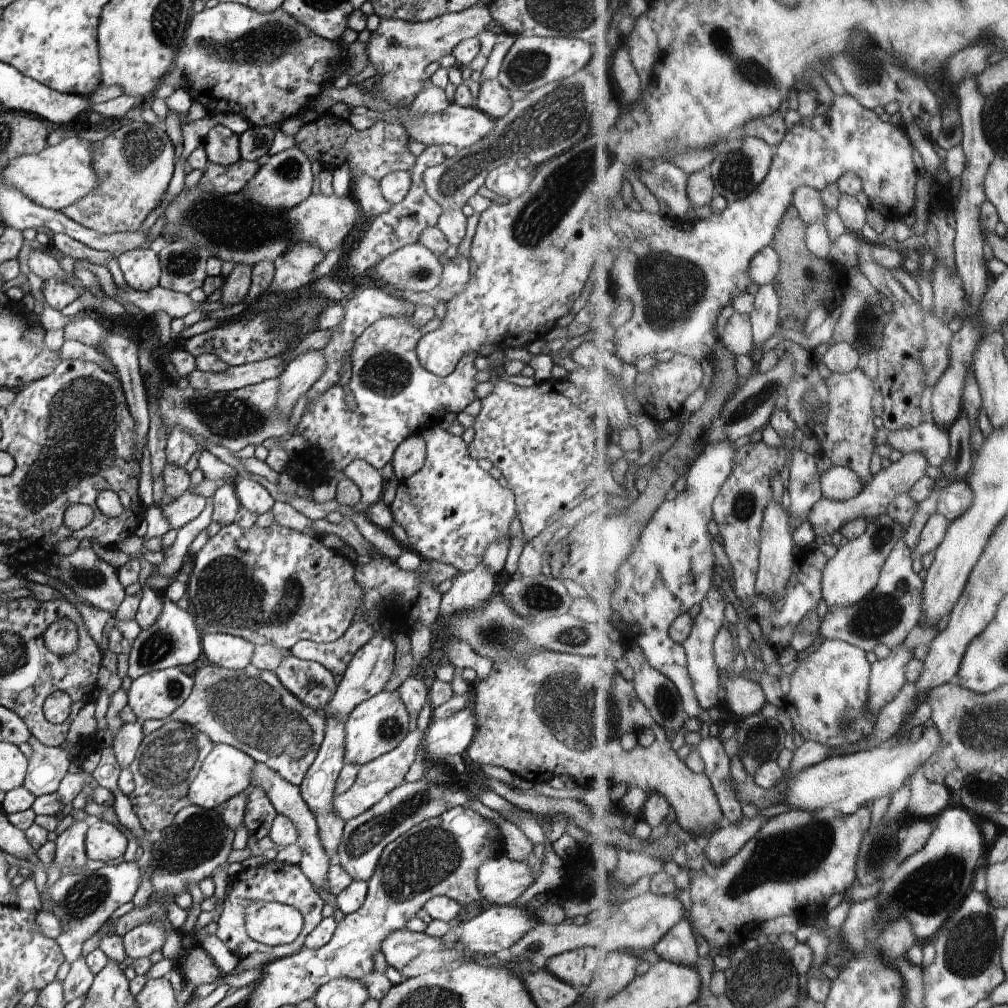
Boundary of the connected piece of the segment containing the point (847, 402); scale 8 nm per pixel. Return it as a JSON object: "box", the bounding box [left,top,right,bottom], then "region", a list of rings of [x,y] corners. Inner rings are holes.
{"box":[817,368,878,482],"region":[[[857,368],[849,373],[832,370],[829,376],[833,392],[831,405],[827,407],[828,418],[825,423],[817,426],[817,435],[823,440],[825,453],[832,459],[834,465],[846,465],[857,470],[868,482],[874,476],[872,462],[874,452],[878,448],[878,424],[876,424],[876,410],[874,398],[878,396],[875,380],[872,380],[862,368]]]}

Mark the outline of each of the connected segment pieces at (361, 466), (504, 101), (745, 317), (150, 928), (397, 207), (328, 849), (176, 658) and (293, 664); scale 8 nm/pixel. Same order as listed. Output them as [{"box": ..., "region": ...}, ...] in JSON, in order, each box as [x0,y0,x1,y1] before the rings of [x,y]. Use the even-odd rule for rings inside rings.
[{"box":[343,459,386,509],"region":[[[356,459],[343,472],[361,490],[360,506],[362,508],[368,509],[381,500],[386,484],[377,468],[365,460]]]},{"box":[474,79,513,120],"region":[[[498,79],[486,82],[480,80],[480,83],[480,95],[474,106],[494,120],[503,117],[513,105],[508,95],[509,90]]]},{"box":[723,313,757,355],"region":[[[735,313],[728,322],[723,335],[726,344],[737,355],[752,354],[757,347],[751,313]]]},{"box":[123,921,167,961],"region":[[[148,921],[131,928],[123,937],[125,952],[130,961],[148,958],[163,947],[167,937],[162,921]]]},{"box":[346,144,458,278],"region":[[[448,144],[430,145],[422,154],[415,157],[415,163],[410,170],[411,187],[409,193],[401,203],[396,203],[388,212],[375,217],[370,226],[368,226],[368,230],[363,234],[360,242],[352,248],[348,256],[348,268],[346,268],[346,274],[350,278],[362,274],[368,268],[372,268],[379,260],[386,258],[395,250],[414,244],[419,240],[419,236],[425,228],[437,226],[443,208],[428,194],[423,174],[427,168],[435,167],[442,161],[450,158],[456,153],[456,150],[458,150],[456,146]]]},{"box":[300,717,346,860],"region":[[[330,717],[325,722],[325,735],[321,742],[318,754],[311,764],[311,767],[305,772],[303,781],[300,783],[300,792],[309,809],[314,813],[319,828],[319,839],[324,852],[329,860],[332,860],[338,852],[341,836],[345,822],[336,814],[333,798],[335,795],[335,784],[345,765],[345,722],[346,719],[338,720],[336,717]]]},{"box":[121,596,203,681],"region":[[[163,596],[163,609],[158,620],[151,627],[141,629],[132,646],[126,638],[121,641],[121,653],[129,654],[127,681],[152,671],[192,664],[203,652],[199,631],[191,610],[181,609]]]},{"box":[274,654,337,709],"region":[[[292,654],[289,657],[285,657],[274,673],[292,696],[313,709],[324,709],[329,704],[337,686],[334,683],[334,675],[319,662],[299,659]]]}]

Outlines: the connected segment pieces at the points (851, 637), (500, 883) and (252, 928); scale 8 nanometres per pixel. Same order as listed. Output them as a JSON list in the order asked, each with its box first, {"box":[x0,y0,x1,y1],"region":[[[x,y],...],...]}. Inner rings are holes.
[{"box":[820,540,926,651],"region":[[[902,540],[886,563],[878,587],[854,605],[830,607],[820,628],[823,636],[851,642],[867,651],[878,648],[880,644],[886,644],[892,650],[901,647],[925,615],[926,580],[914,570],[916,556],[908,541]]]},{"box":[477,853,538,906],"region":[[[500,853],[479,868],[477,885],[489,906],[514,905],[538,875],[527,860],[515,861]]]},{"box":[245,901,303,946],"region":[[[254,901],[245,908],[245,929],[253,941],[268,946],[290,944],[298,938],[303,916],[292,905]]]}]

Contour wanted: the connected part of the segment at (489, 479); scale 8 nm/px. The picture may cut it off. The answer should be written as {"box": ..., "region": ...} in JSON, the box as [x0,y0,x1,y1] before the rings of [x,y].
{"box":[390,427,517,573],"region":[[[440,427],[432,428],[432,430],[426,430],[422,432],[422,436],[427,444],[427,455],[424,461],[424,466],[422,466],[418,472],[412,474],[412,476],[409,476],[398,483],[398,486],[396,487],[395,499],[390,506],[393,519],[398,525],[402,526],[402,528],[406,530],[406,534],[409,538],[409,544],[407,547],[410,548],[410,550],[415,551],[422,559],[438,560],[438,562],[452,564],[452,566],[455,566],[458,569],[459,573],[470,571],[483,562],[485,552],[488,550],[489,546],[492,543],[496,543],[500,538],[502,538],[502,536],[504,539],[510,538],[510,547],[512,546],[512,539],[508,530],[510,530],[512,520],[514,520],[514,517],[517,516],[515,494],[509,489],[509,487],[500,486],[498,481],[495,480],[494,477],[488,473],[488,471],[484,471],[478,465],[478,461],[469,455],[469,445],[462,440],[461,436],[457,437],[451,435]]]}

